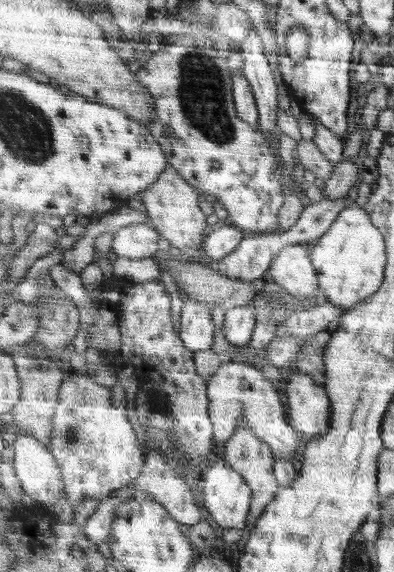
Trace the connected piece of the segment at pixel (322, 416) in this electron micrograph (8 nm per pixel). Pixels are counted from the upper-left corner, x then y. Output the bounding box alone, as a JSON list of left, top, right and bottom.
[287,370,333,439]

